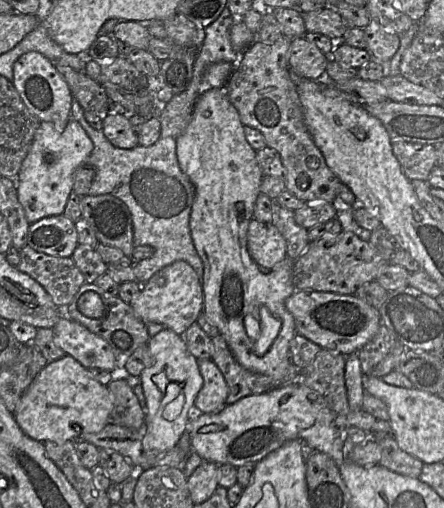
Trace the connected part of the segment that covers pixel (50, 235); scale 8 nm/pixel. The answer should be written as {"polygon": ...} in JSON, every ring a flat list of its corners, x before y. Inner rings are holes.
{"polygon":[[64,214,44,217,30,224,27,244,49,255,71,257,79,245,75,223]]}

